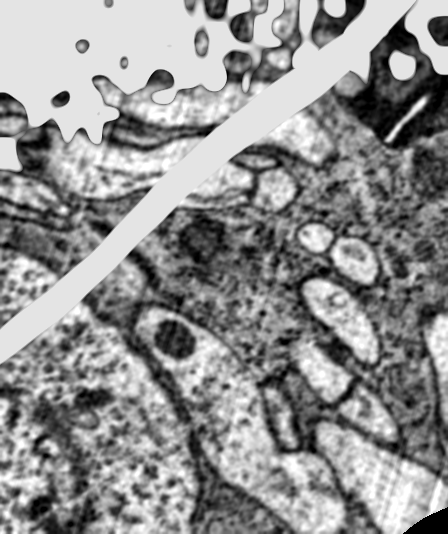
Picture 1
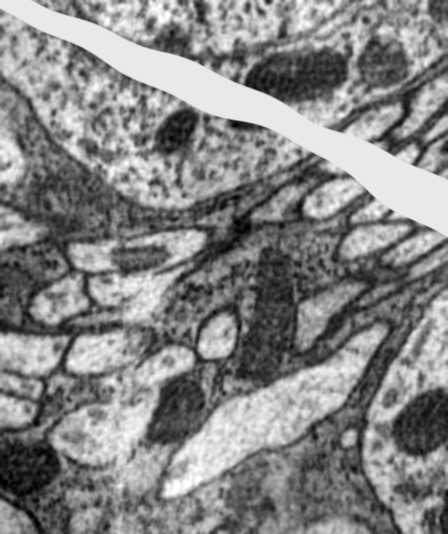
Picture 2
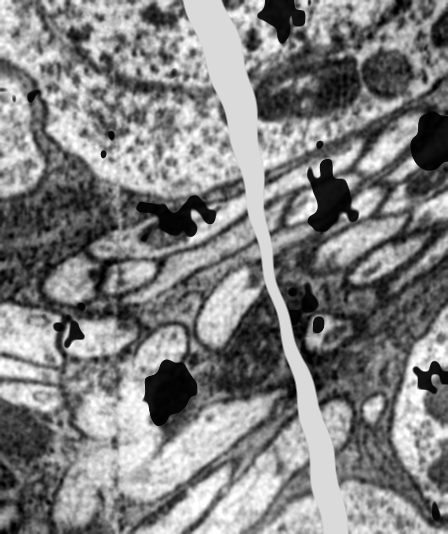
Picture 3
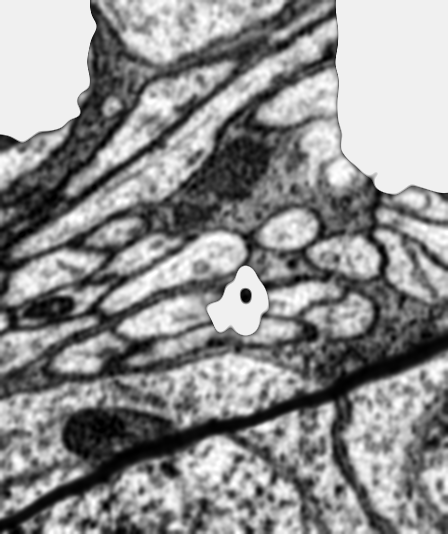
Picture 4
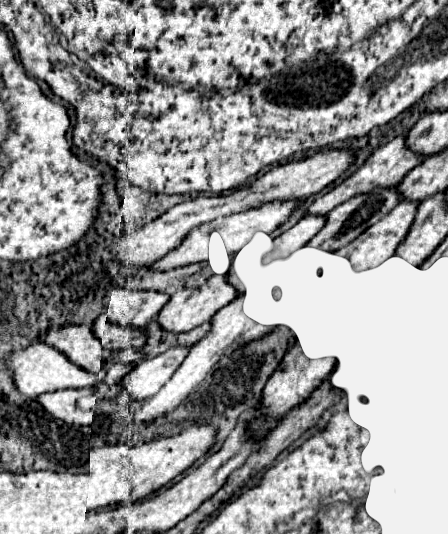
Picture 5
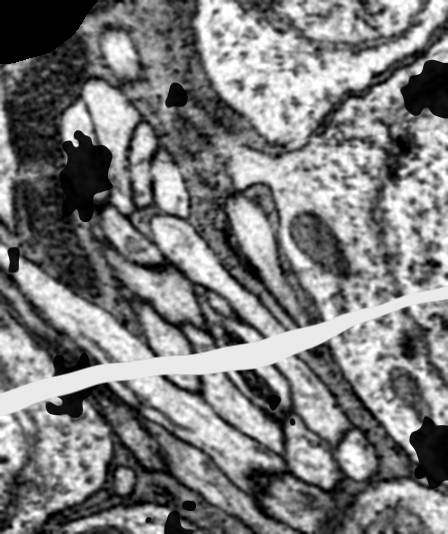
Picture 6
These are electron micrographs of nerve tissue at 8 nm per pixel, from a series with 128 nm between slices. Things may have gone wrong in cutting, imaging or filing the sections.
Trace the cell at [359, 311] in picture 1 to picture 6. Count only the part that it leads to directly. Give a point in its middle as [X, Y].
[170, 195]

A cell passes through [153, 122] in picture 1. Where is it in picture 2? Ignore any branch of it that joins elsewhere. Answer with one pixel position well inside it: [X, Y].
[283, 412]

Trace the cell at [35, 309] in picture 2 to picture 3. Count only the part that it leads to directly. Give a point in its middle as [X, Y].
[74, 283]

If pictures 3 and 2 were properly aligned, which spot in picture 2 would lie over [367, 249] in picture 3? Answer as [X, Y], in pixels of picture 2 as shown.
[352, 264]

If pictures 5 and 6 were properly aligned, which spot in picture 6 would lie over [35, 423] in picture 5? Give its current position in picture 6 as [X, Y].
[52, 80]

